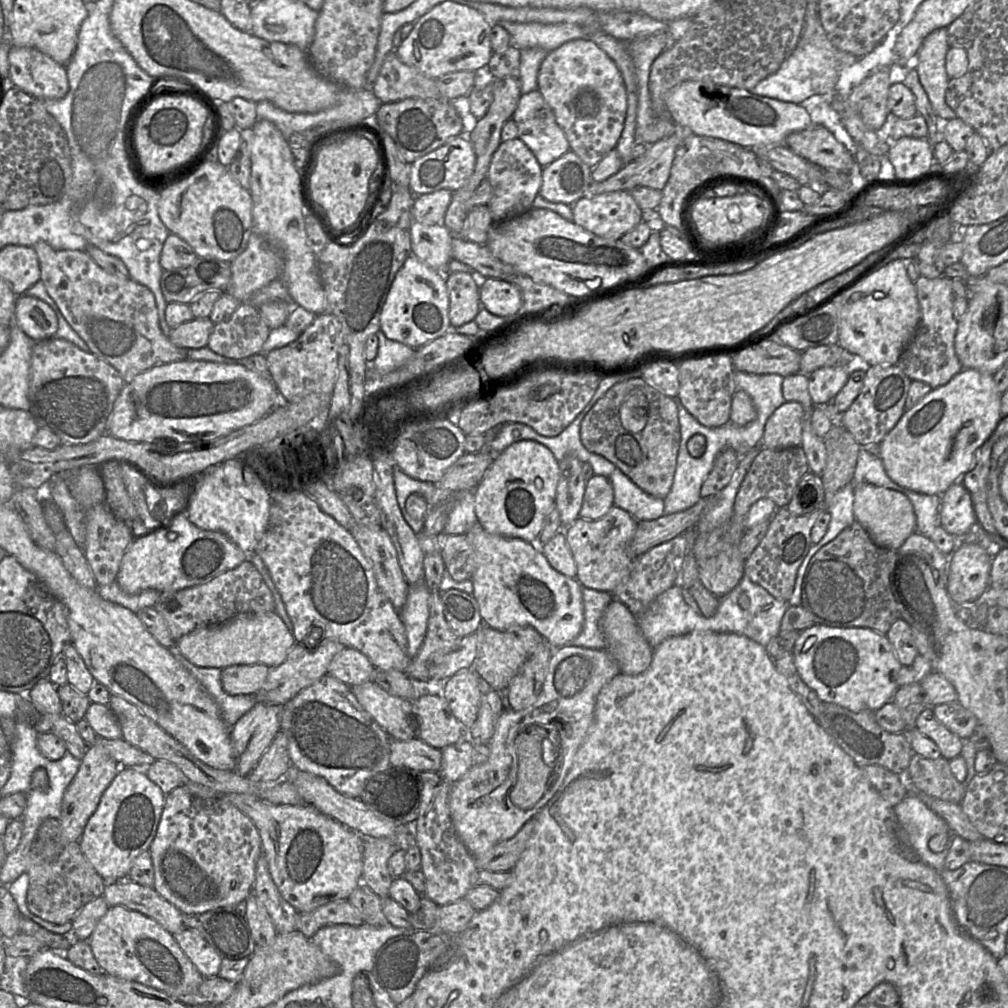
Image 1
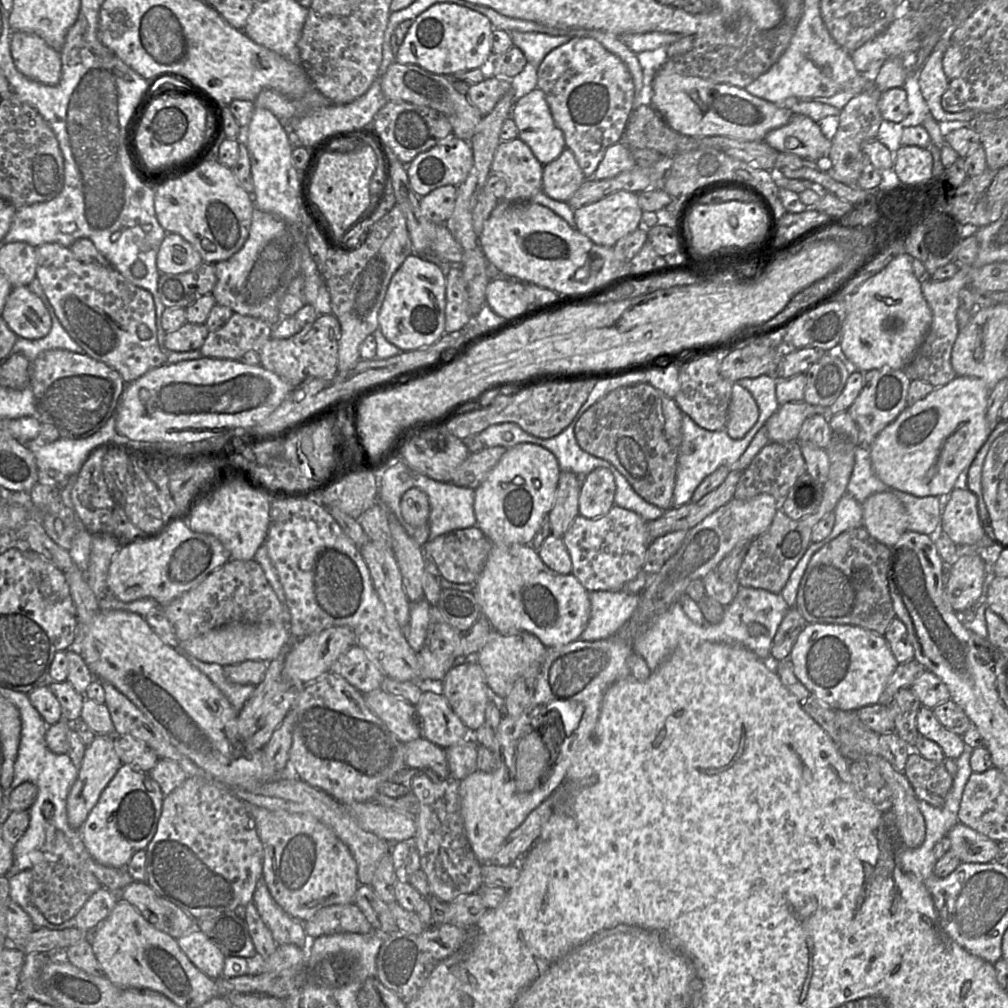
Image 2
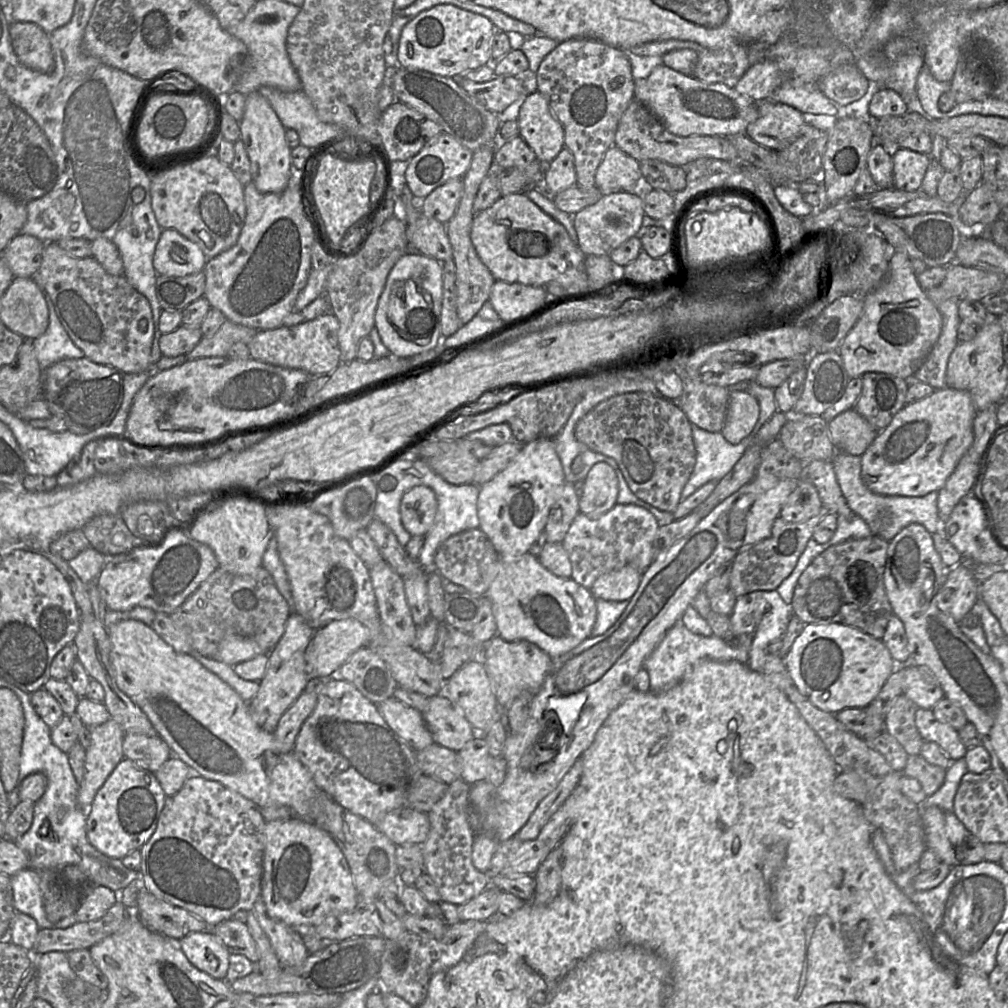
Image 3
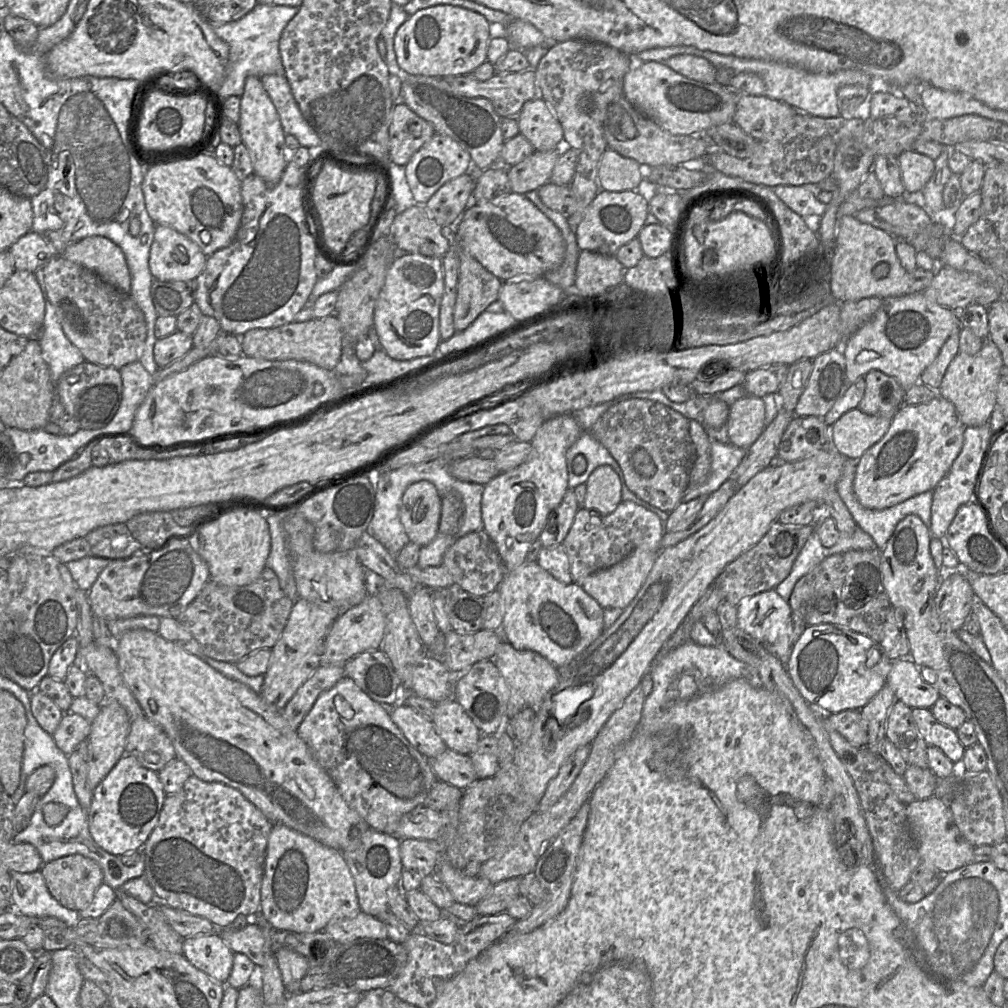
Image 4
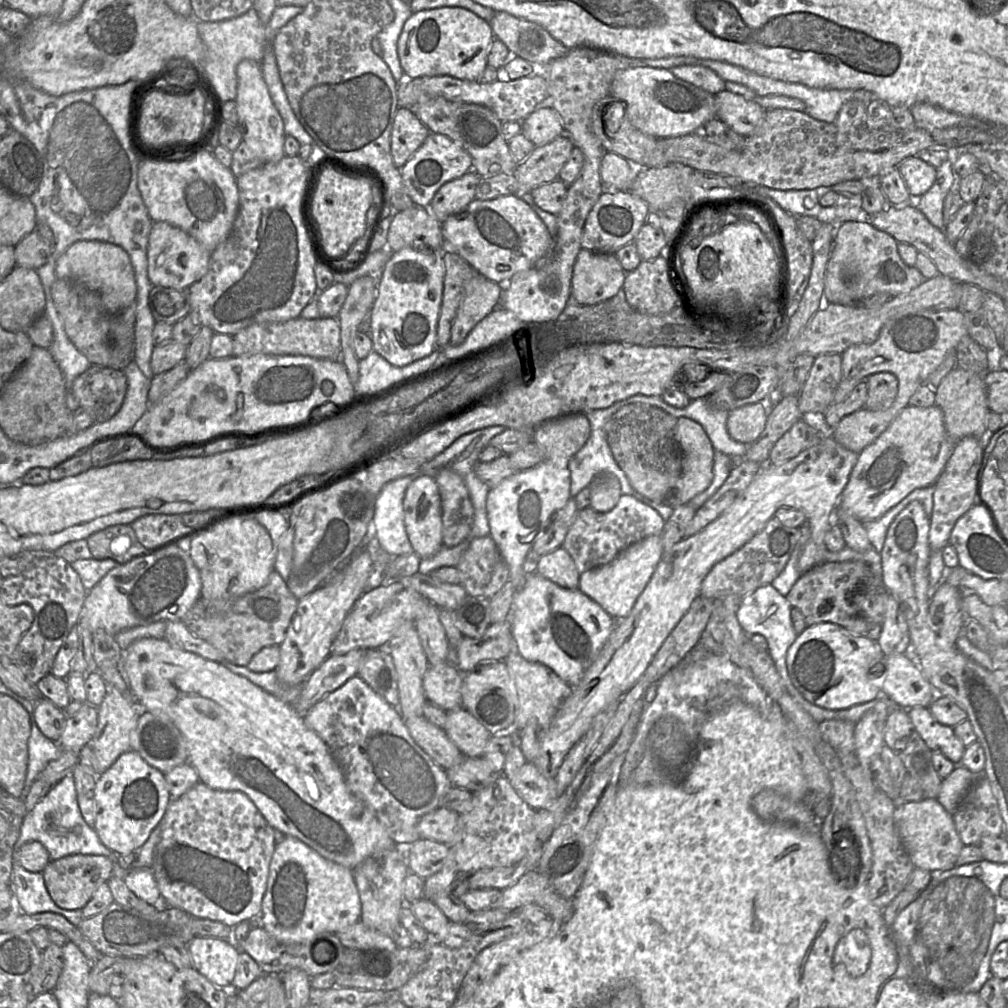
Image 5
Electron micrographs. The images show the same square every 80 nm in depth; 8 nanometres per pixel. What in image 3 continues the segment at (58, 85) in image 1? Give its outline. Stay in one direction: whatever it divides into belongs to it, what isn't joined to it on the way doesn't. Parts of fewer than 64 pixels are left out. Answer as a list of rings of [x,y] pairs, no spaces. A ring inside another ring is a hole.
[[[32,22],[9,24],[13,50],[19,62],[25,67],[41,73],[51,73],[55,61],[48,34]]]

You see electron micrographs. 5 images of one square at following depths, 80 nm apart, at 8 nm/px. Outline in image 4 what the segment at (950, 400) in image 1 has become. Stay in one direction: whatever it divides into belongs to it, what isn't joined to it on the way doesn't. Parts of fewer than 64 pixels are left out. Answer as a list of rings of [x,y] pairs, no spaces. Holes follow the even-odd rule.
[[[940,395],[928,403],[917,406],[903,405],[893,417],[883,438],[857,461],[853,488],[860,504],[868,509],[882,510],[923,492],[933,491],[960,454],[965,428],[954,405]]]

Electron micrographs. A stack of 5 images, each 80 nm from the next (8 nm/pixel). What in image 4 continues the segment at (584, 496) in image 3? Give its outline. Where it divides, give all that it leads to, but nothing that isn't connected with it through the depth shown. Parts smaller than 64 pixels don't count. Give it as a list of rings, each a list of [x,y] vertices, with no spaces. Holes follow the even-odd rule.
[[[608,465],[597,467],[586,483],[582,507],[600,514],[613,512],[621,500],[621,485],[616,472]]]

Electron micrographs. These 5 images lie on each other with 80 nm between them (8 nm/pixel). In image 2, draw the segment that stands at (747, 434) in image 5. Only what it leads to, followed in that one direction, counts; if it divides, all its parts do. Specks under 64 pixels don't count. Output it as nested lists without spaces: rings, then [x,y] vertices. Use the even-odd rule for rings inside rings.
[[[737,383],[733,384],[728,418],[724,430],[730,438],[743,438],[759,418],[759,408],[751,393]]]

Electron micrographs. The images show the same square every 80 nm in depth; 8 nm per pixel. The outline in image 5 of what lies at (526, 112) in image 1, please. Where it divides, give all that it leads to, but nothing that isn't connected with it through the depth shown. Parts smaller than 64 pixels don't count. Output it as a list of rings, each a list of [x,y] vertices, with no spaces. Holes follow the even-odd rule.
[[[550,99],[521,122],[521,132],[533,145],[545,145],[564,134],[563,124],[550,106]]]

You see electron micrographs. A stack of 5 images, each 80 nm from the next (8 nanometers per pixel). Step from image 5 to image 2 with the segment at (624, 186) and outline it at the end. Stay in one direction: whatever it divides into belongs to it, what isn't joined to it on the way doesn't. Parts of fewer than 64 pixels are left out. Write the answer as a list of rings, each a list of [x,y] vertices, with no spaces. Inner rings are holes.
[[[617,142],[606,149],[592,179],[613,178],[622,172],[633,169],[635,166],[633,151],[624,142]]]

